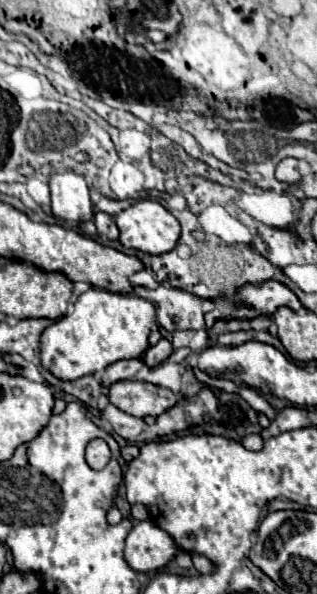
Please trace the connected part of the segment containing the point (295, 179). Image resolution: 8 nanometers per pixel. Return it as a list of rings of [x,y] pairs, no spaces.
[[[285,158],[279,162],[275,176],[279,182],[287,182],[287,184],[299,184],[301,182],[301,174],[297,168],[297,160],[295,158]]]

